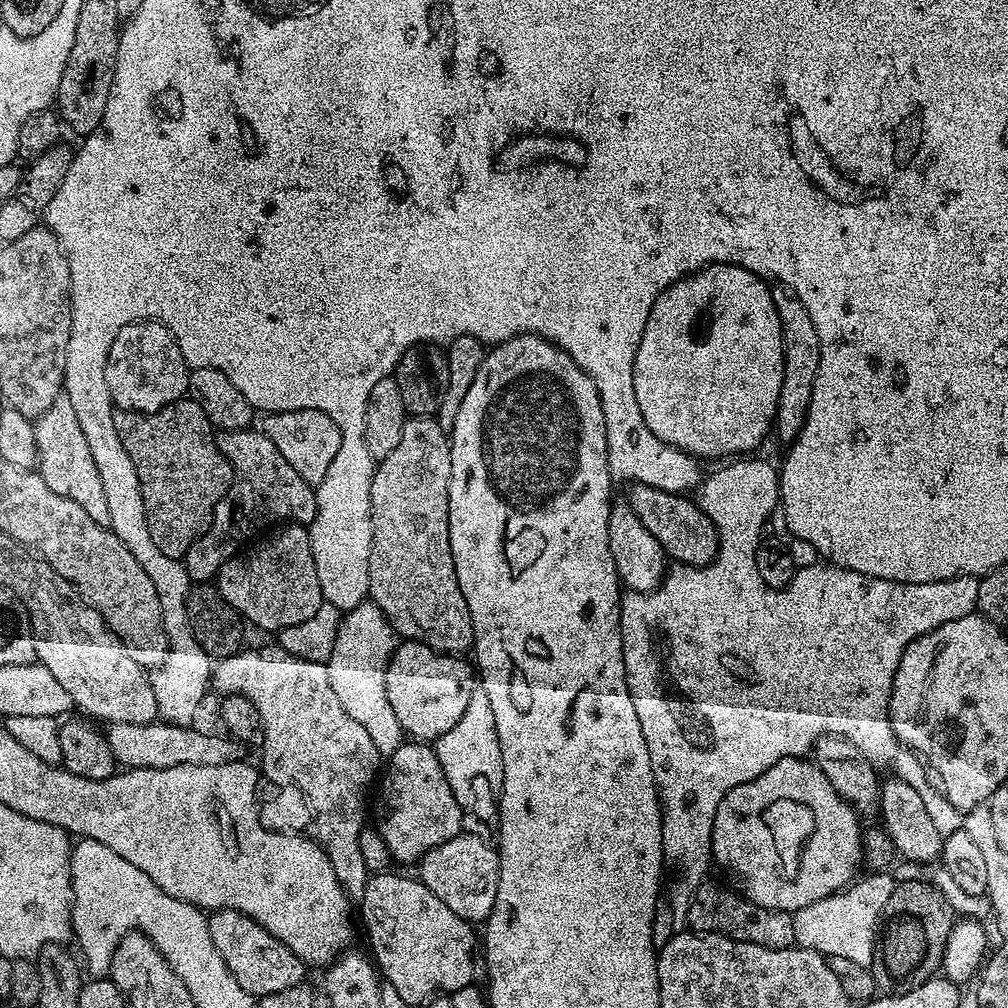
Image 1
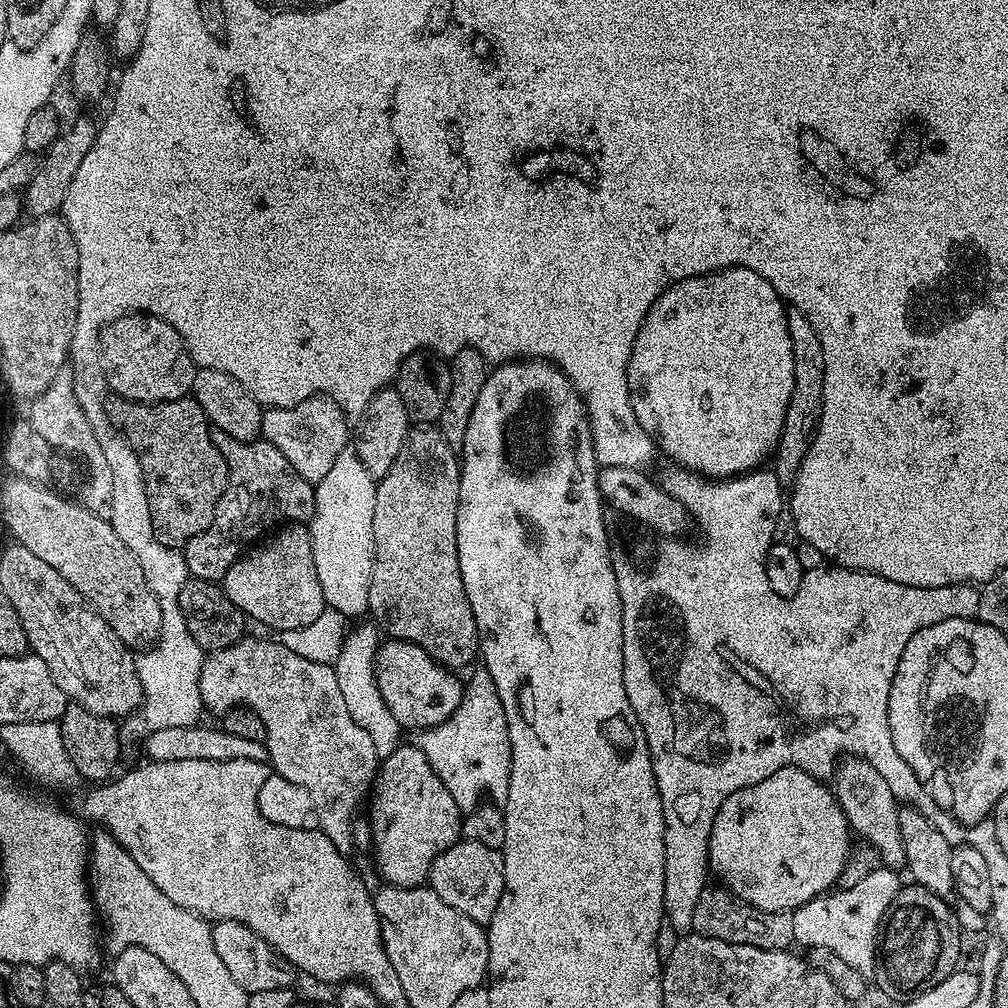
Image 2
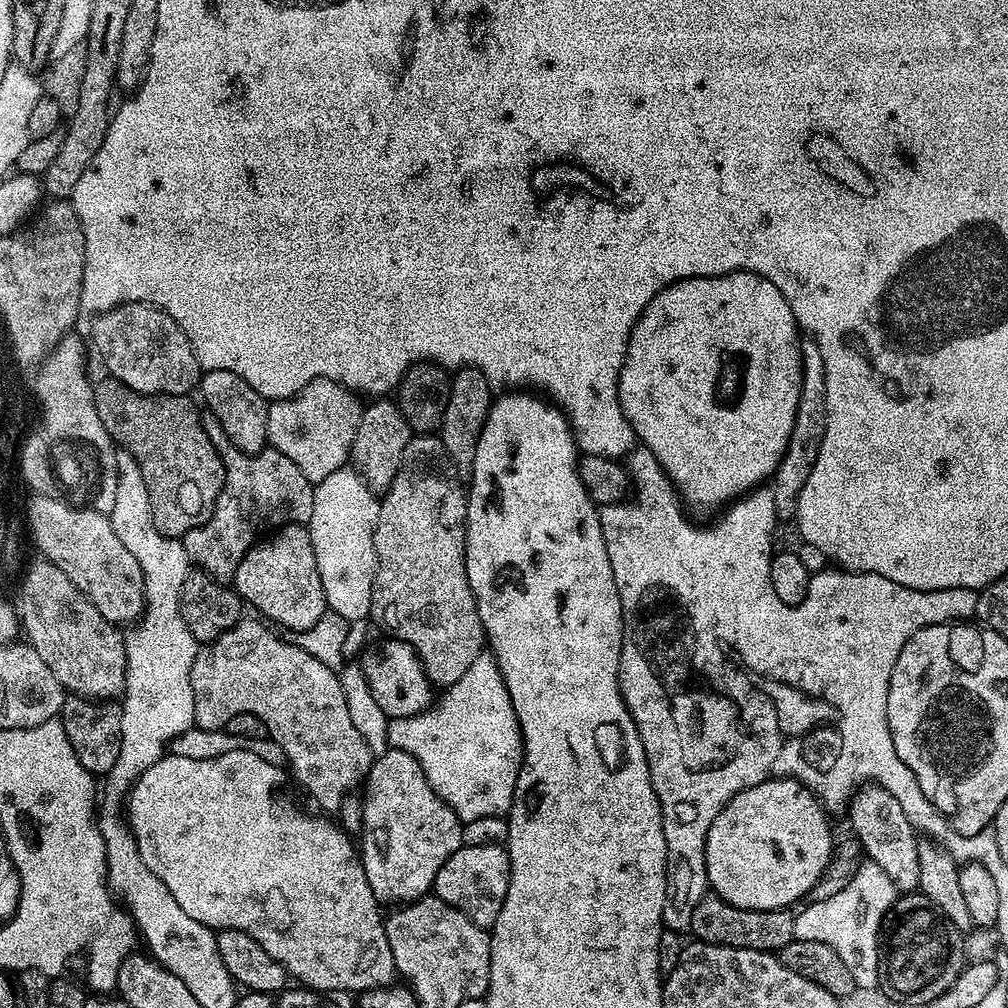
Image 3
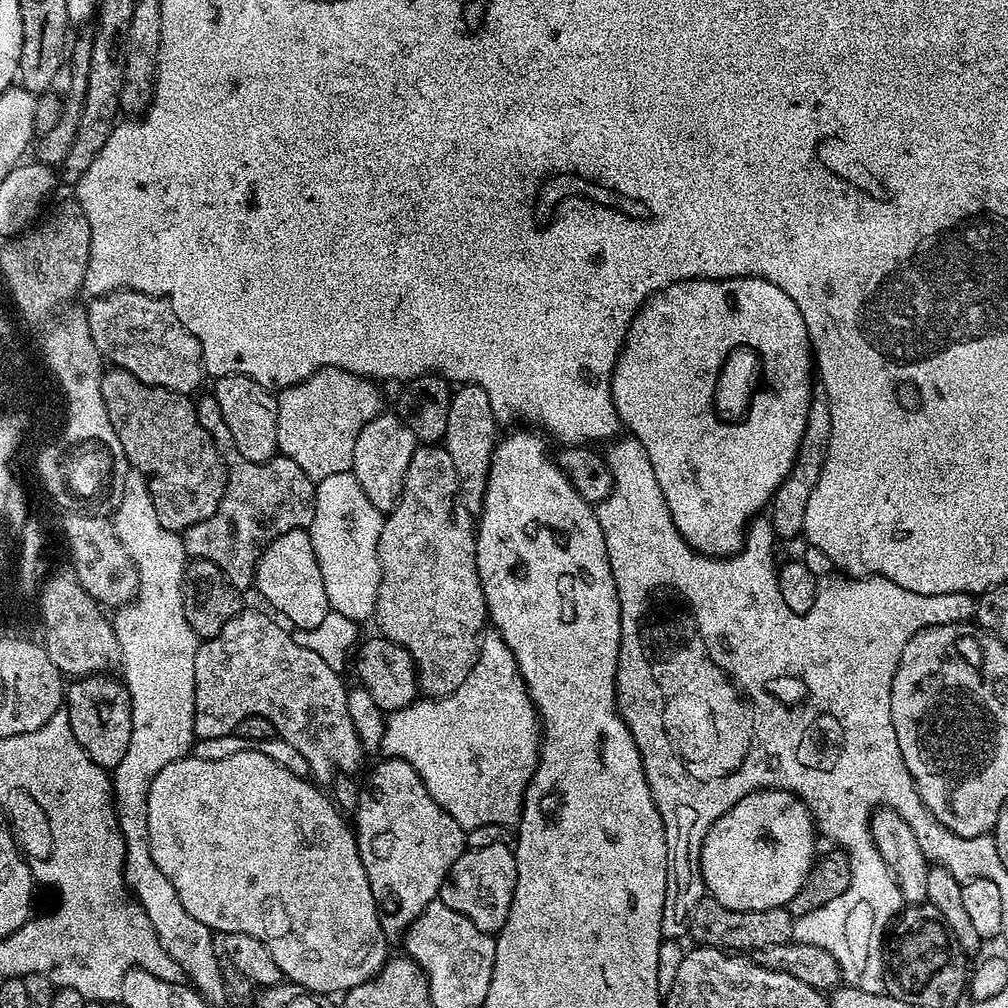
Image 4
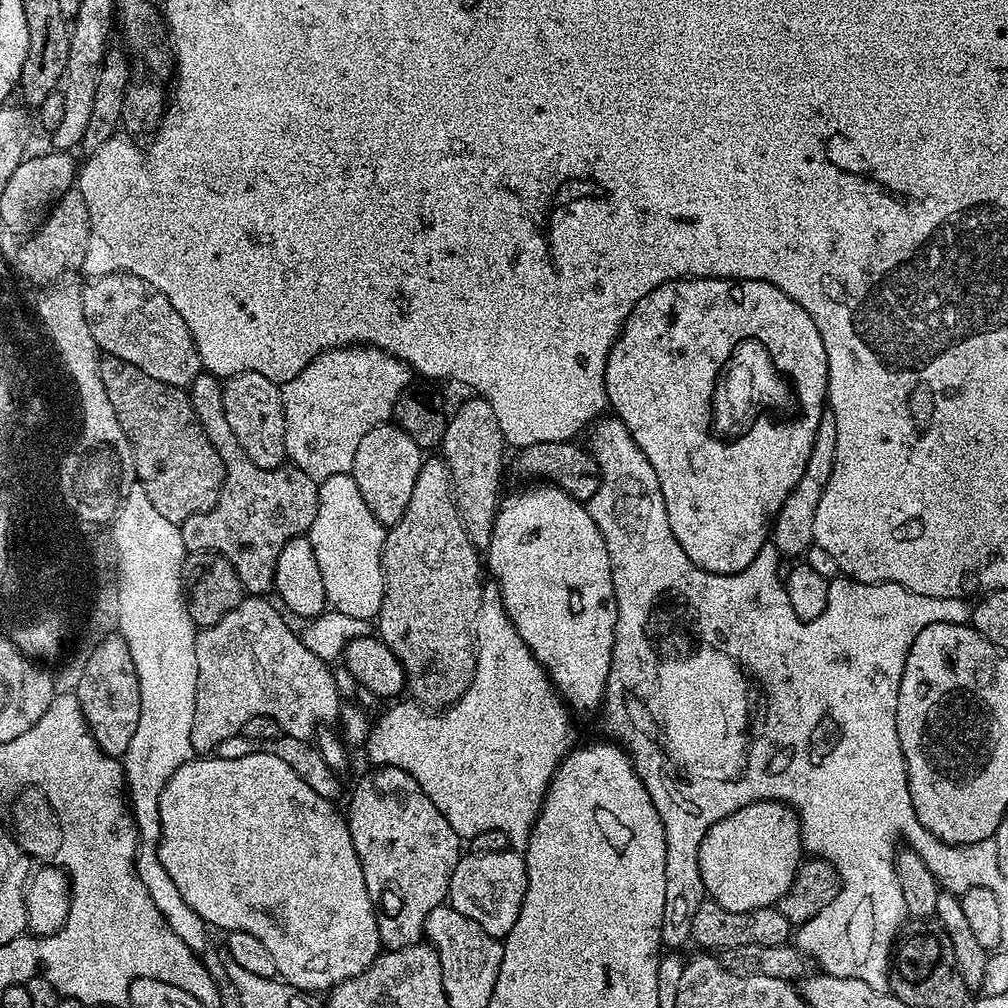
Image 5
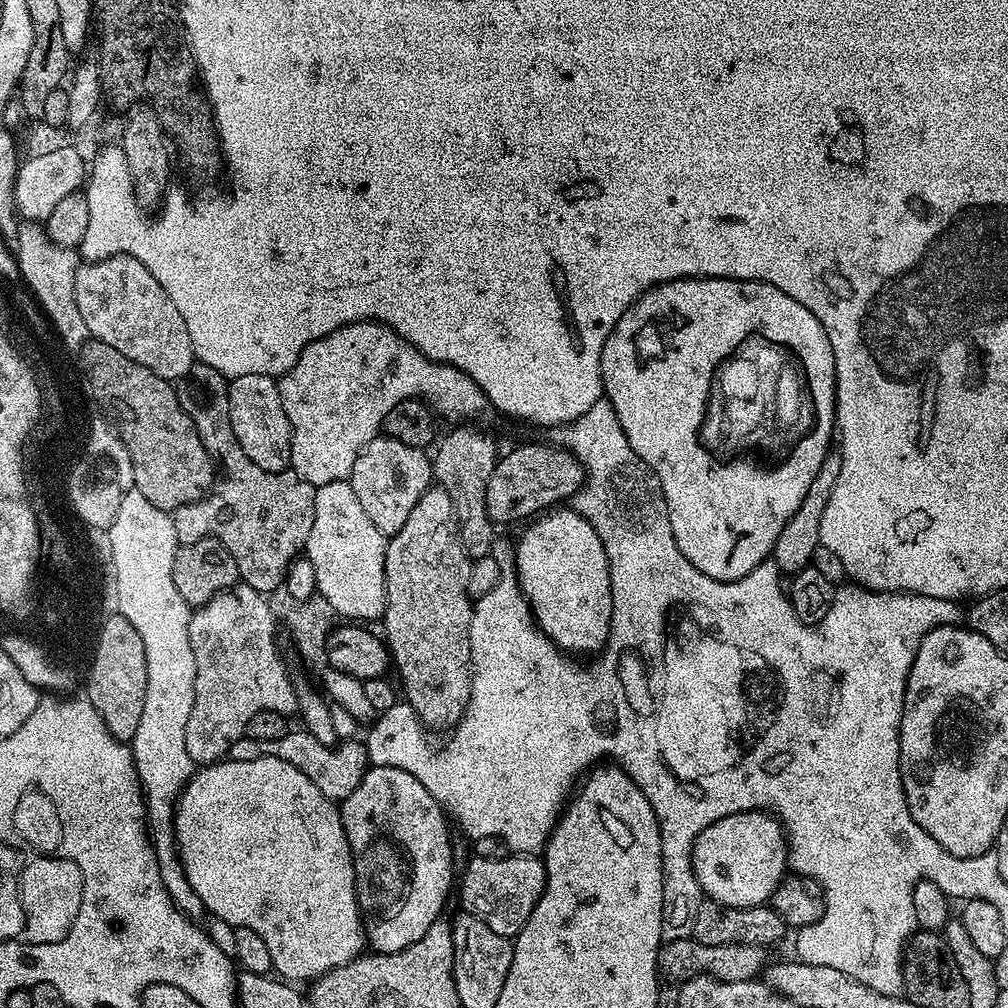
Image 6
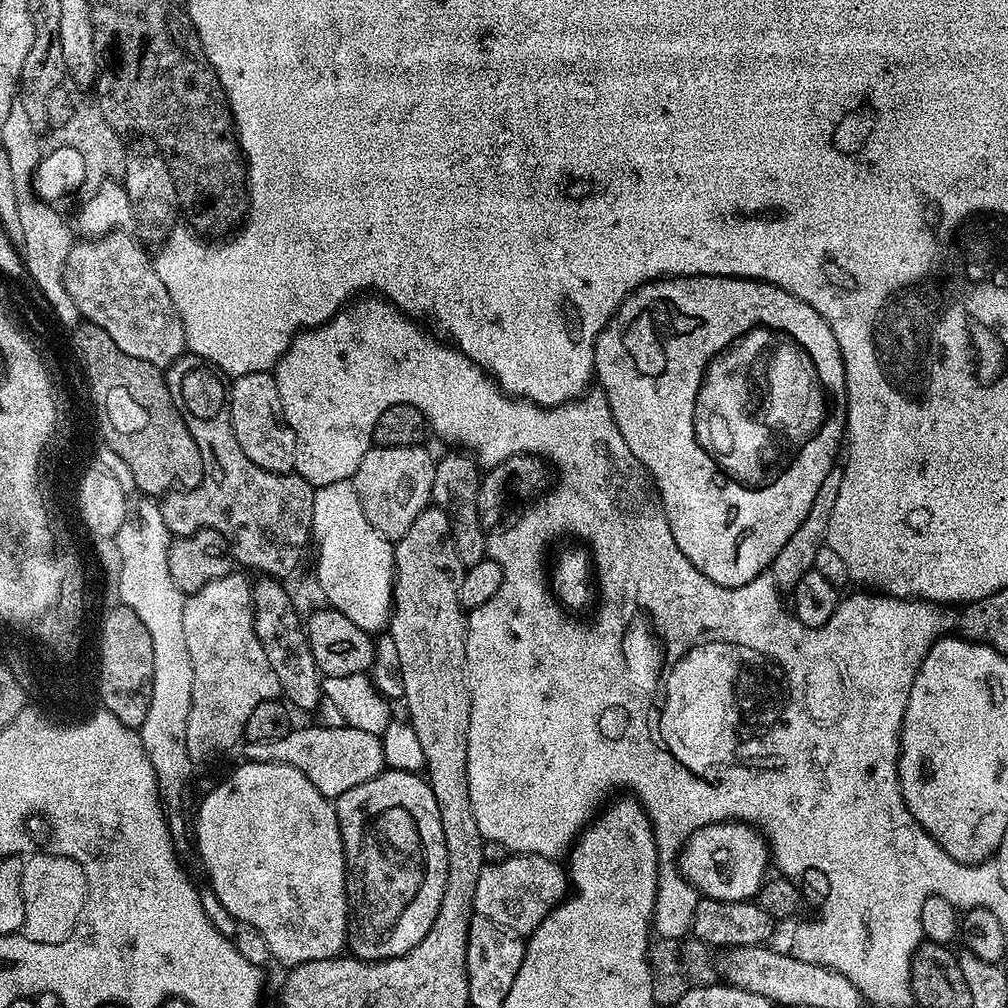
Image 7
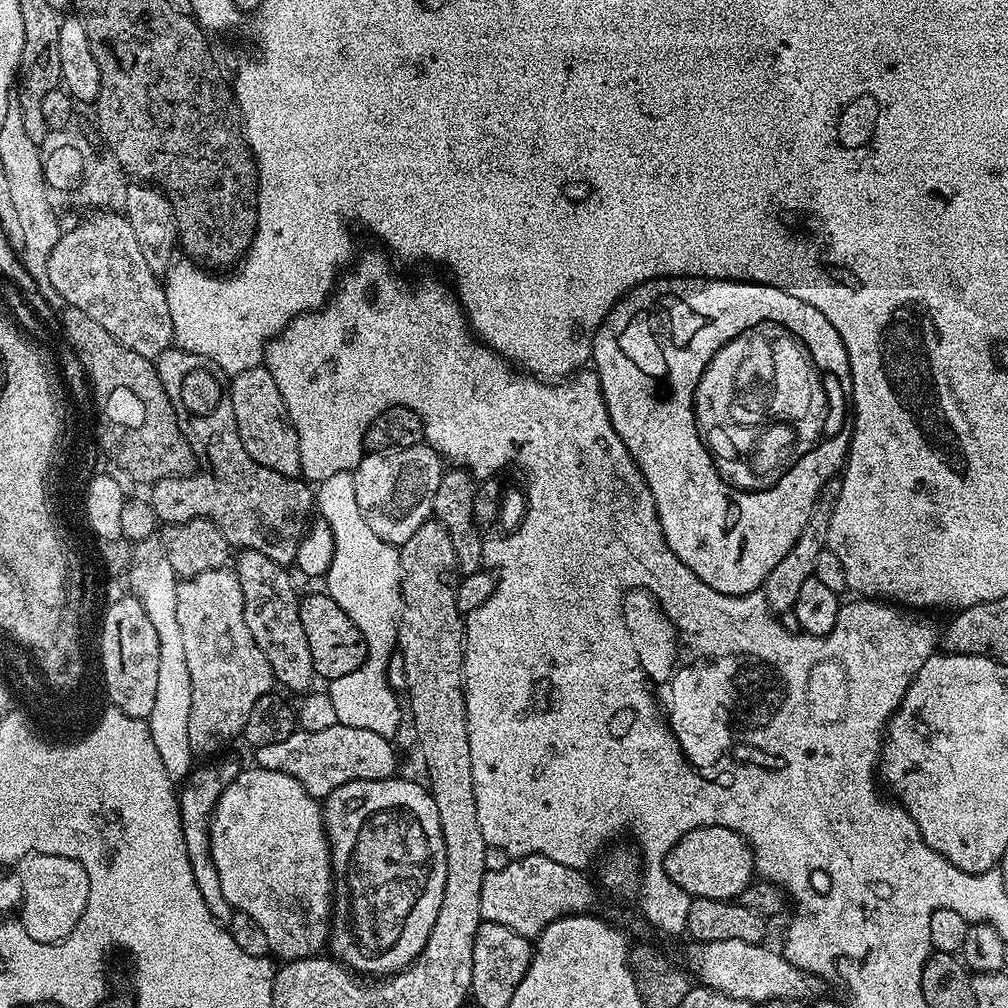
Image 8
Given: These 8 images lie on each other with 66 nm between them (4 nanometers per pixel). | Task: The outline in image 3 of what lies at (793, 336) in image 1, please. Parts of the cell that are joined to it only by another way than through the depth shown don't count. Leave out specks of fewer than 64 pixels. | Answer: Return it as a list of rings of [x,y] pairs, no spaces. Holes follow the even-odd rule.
[[[811,338],[801,339],[802,386],[798,394],[798,414],[794,414],[794,428],[782,454],[780,464],[770,477],[777,517],[791,517],[796,511],[796,499],[818,458],[818,446],[822,446],[822,434],[826,430],[826,366],[822,366],[822,350]]]

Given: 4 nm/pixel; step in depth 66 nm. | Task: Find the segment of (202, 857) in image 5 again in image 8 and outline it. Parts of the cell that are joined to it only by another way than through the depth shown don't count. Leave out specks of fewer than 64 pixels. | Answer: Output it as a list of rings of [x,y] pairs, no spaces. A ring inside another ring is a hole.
[[[251,767],[227,781],[212,812],[210,846],[219,885],[232,909],[258,922],[277,961],[323,953],[330,940],[334,877],[321,801],[290,774]]]

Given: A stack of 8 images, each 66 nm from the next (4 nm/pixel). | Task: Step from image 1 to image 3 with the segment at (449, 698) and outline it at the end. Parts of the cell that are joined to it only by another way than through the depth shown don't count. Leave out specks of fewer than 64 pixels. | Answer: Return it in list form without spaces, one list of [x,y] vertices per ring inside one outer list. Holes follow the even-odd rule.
[[[384,638],[380,648],[372,648],[365,654],[362,667],[363,683],[368,684],[378,706],[382,708],[389,720],[417,716],[433,703],[433,685],[424,672],[418,654],[406,642],[395,638]]]

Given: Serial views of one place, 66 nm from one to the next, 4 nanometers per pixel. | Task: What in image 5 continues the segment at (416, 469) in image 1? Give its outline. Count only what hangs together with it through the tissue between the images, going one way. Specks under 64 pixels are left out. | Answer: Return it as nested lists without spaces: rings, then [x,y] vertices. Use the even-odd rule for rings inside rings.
[[[425,459],[423,466],[418,470],[418,482],[414,482],[414,490],[410,493],[410,506],[406,506],[406,514],[402,514],[400,521],[387,529],[384,538],[384,549],[382,550],[382,562],[380,564],[384,567],[384,597],[382,598],[382,606],[380,607],[380,615],[378,617],[378,625],[380,624],[378,635],[380,639],[386,642],[386,646],[390,646],[390,650],[394,650],[398,662],[402,662],[407,691],[409,693],[412,691],[410,693],[411,699],[429,710],[443,710],[458,698],[462,698],[462,694],[466,694],[466,690],[474,678],[474,670],[476,669],[476,641],[474,633],[482,599],[482,591],[480,592],[482,556],[470,542],[470,538],[462,526],[460,511],[457,510],[456,502],[452,495],[452,482],[448,479],[448,468],[444,465],[443,459]]]

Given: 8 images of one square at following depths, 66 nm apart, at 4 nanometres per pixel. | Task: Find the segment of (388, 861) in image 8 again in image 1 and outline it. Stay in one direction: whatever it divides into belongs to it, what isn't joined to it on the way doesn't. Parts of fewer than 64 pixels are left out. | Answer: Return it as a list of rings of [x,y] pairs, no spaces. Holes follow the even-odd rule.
[[[404,742],[394,750],[392,756],[387,757],[378,792],[379,788],[380,805],[374,808],[374,827],[382,842],[386,842],[393,861],[415,865],[426,853],[434,850],[434,846],[461,835],[464,809],[458,798],[454,798],[446,774],[442,774],[438,754],[431,743]]]

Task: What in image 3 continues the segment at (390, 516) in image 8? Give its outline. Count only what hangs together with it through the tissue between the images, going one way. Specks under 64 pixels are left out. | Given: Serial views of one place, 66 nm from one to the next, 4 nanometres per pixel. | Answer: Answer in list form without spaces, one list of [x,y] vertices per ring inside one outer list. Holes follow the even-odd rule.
[[[376,398],[365,407],[362,418],[358,422],[358,430],[354,434],[350,457],[351,463],[359,472],[360,477],[377,494],[387,492],[394,482],[394,478],[402,466],[402,454],[414,435],[412,427],[408,425],[402,414],[399,403],[389,400],[388,398]]]

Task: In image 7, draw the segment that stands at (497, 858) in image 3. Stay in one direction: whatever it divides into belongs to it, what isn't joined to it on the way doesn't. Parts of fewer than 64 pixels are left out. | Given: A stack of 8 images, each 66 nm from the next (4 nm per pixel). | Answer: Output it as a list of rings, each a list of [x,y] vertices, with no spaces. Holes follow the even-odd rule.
[[[509,854],[502,862],[485,864],[474,885],[472,910],[513,934],[531,934],[542,918],[564,899],[570,885],[566,872],[551,856]]]

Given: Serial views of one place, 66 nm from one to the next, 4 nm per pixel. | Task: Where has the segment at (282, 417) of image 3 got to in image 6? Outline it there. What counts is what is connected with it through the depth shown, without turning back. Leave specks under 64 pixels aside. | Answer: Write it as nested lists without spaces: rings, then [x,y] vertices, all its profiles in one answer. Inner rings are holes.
[[[359,320],[357,324],[347,324],[337,332],[332,332],[328,336],[323,336],[320,340],[310,342],[310,346],[306,346],[306,350],[302,350],[298,362],[294,362],[291,370],[285,376],[279,377],[278,383],[282,406],[286,410],[286,418],[290,422],[290,430],[292,431],[292,445],[290,446],[290,454],[292,455],[291,471],[297,472],[303,480],[313,484],[316,489],[326,486],[330,482],[348,480],[351,477],[352,464],[356,461],[356,455],[383,429],[384,416],[390,414],[390,410],[394,410],[394,406],[398,406],[398,402],[422,400],[437,417],[449,416],[450,419],[456,420],[452,422],[463,421],[460,420],[463,416],[476,416],[483,408],[486,408],[483,390],[466,373],[449,364],[439,364],[430,358],[426,358],[419,350],[413,348],[405,340],[401,340],[393,328],[387,328],[384,324],[377,324],[374,320]]]

